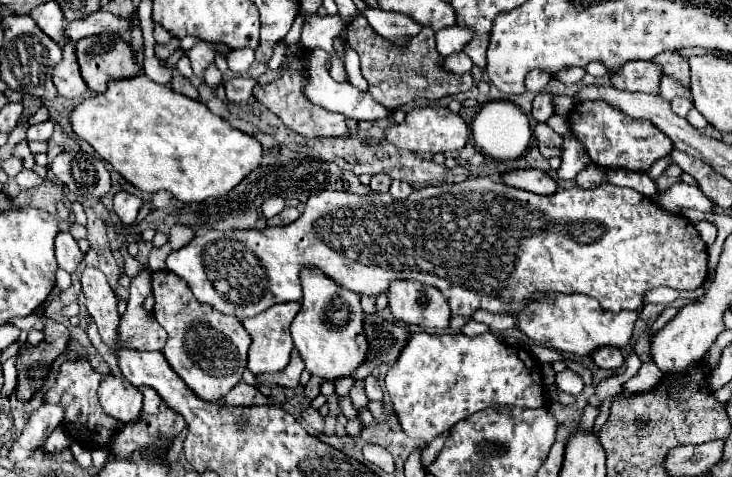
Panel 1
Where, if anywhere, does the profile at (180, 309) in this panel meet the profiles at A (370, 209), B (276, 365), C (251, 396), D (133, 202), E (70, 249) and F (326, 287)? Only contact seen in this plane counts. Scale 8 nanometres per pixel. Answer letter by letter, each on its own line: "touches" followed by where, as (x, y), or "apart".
A: touches (198, 300)
B: touches (250, 343)
C: touches (230, 389)
D: apart
E: apart
F: apart

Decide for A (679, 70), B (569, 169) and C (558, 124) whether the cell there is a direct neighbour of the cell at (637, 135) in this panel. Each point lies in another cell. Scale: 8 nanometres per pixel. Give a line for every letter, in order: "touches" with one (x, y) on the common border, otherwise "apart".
A: apart
B: touches (582, 145)
C: touches (568, 124)

